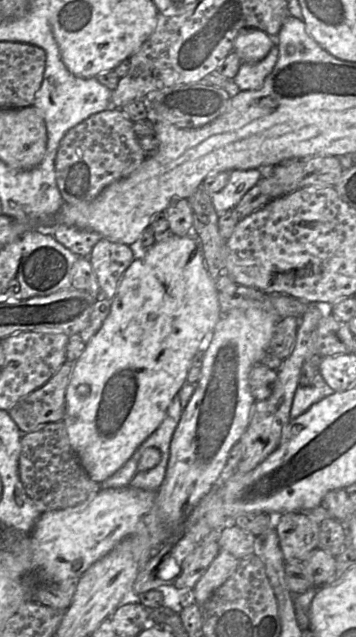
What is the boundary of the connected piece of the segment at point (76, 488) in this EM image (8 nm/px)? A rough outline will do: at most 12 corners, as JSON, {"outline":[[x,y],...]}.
{"outline":[[63,421],[22,434],[18,470],[41,512],[101,490]]}

